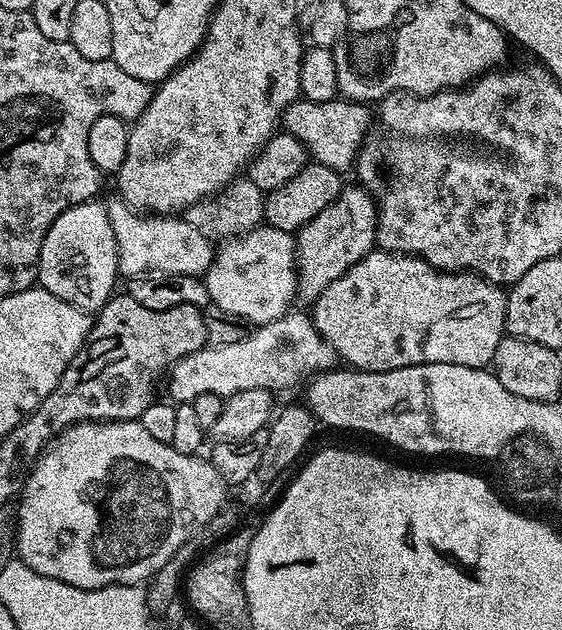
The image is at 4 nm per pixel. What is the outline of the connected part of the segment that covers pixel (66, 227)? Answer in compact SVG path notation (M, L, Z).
M94 199L92 201L84 201L75 207L71 207L67 211L63 211L63 215L59 215L59 219L55 219L55 223L51 223L51 227L45 233L43 239L43 247L41 248L41 258L37 264L37 275L39 278L40 288L51 291L51 295L55 295L59 299L63 299L67 303L71 303L75 307L84 309L86 311L100 311L100 309L108 303L109 298L114 296L113 289L119 282L119 274L117 272L117 244L115 243L115 231L111 227L111 219L109 218L109 210L104 204L100 205L100 200Z

